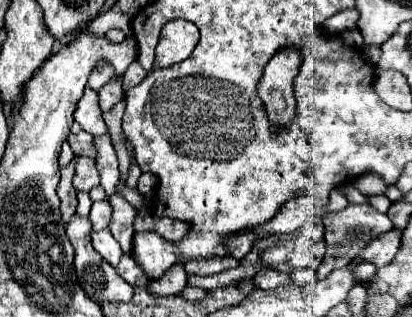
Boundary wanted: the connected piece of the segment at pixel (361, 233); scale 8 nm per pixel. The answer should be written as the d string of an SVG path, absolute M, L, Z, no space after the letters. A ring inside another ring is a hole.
M349 204L345 210L327 212L327 214L333 214L333 228L327 226L327 256L324 256L317 270L318 280L323 280L337 268L345 268L345 264L351 264L355 260L355 256L369 244L371 238L375 238L375 236L387 232L389 228L393 228L387 214L377 212L371 204L359 204L359 206ZM327 262L331 262L331 264L327 264Z

